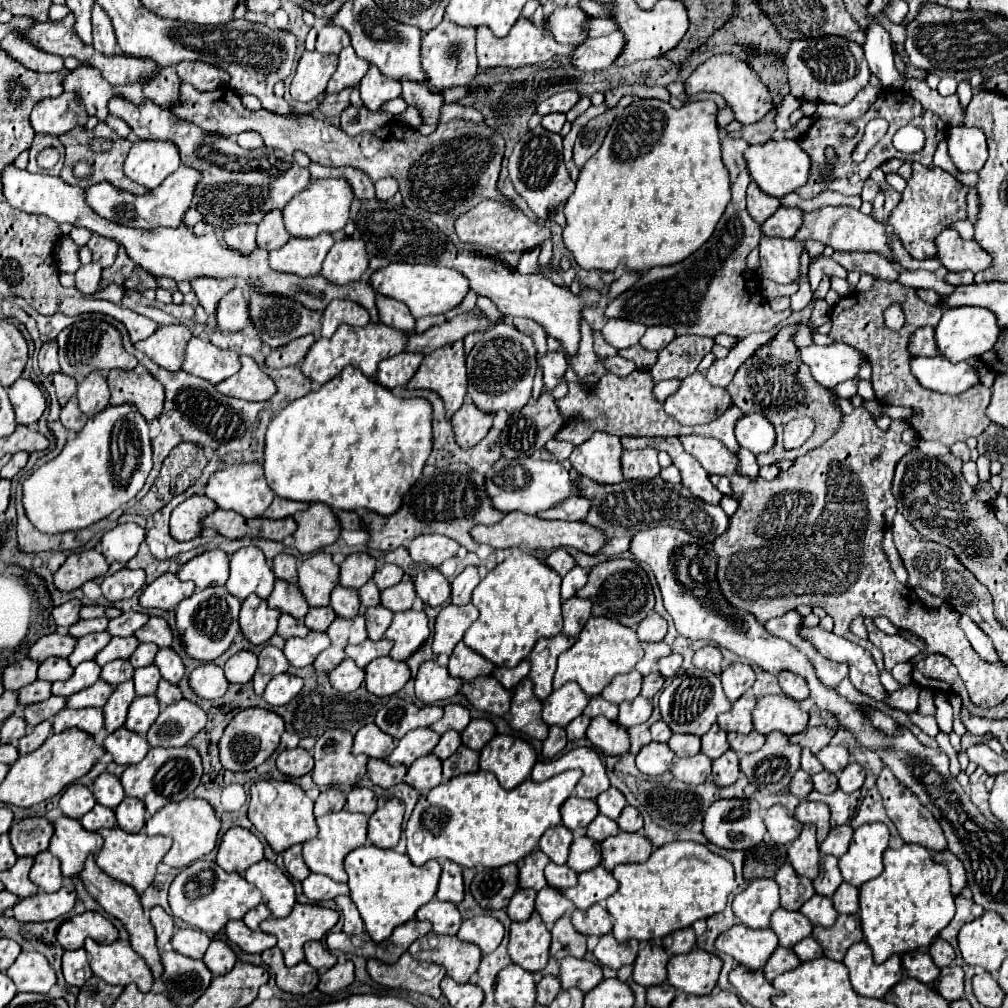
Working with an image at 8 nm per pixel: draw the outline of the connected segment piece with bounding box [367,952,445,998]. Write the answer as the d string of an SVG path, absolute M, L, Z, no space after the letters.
M405 952L395 964L369 960L367 972L377 984L383 984L389 988L415 990L421 994L429 994L433 998L441 996L439 982L445 976L445 970L441 966L417 962L411 958L409 952Z

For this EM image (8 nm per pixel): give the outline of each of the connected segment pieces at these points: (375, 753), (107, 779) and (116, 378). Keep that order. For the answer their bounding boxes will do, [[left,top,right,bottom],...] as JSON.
[[353,724,395,758],[91,774,125,808],[107,364,165,422]]

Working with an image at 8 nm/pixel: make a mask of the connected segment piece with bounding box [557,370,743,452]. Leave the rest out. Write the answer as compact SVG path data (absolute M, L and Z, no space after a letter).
M633 370L629 376L617 376L617 374L607 372L605 376L601 376L595 390L581 390L577 384L569 382L569 394L565 398L557 400L557 404L559 404L563 416L579 414L583 420L569 422L557 434L557 438L579 446L581 442L585 442L597 430L605 430L605 432L611 432L615 436L623 436L623 434L637 434L637 436L687 436L687 434L697 434L697 436L717 438L731 452L737 452L737 448L741 448L737 444L737 438L735 438L735 432L733 432L735 422L743 414L737 406L727 410L721 418L713 420L711 424L681 426L677 420L673 420L671 416L665 414L663 404L659 404L653 398L651 390L653 390L653 382L651 382L651 374L647 370Z

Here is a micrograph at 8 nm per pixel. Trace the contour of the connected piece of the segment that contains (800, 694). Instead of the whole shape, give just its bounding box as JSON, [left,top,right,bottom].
[777,672,809,702]

